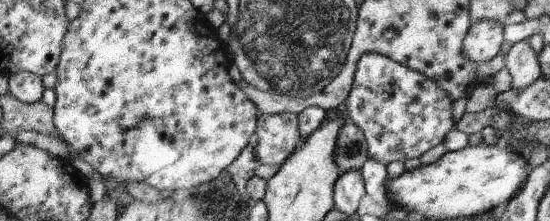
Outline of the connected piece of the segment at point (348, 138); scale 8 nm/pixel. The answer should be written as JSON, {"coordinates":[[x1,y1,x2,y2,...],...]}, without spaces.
{"coordinates":[[347,122,337,141,336,160,341,174,360,169,370,158,370,148,359,125]]}

